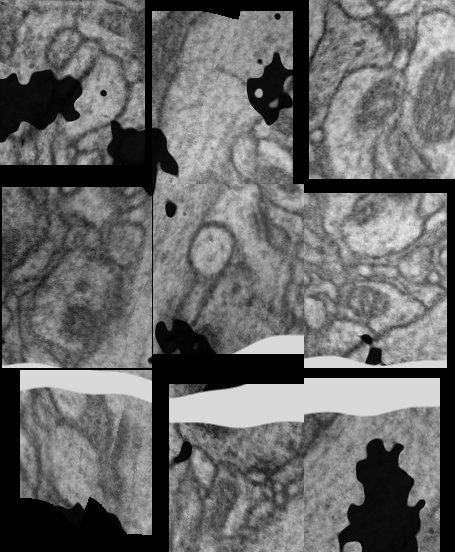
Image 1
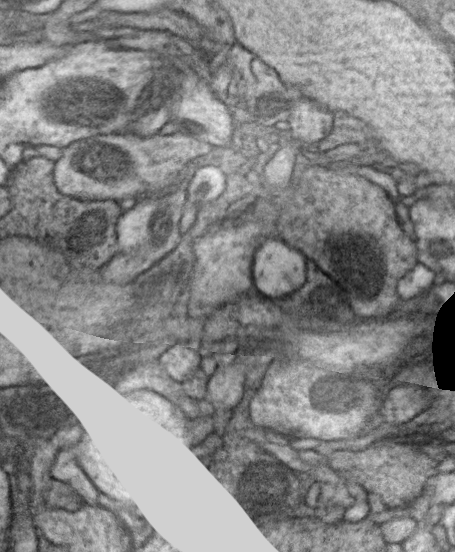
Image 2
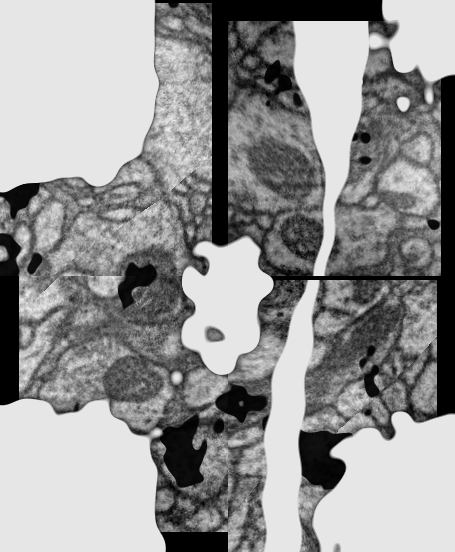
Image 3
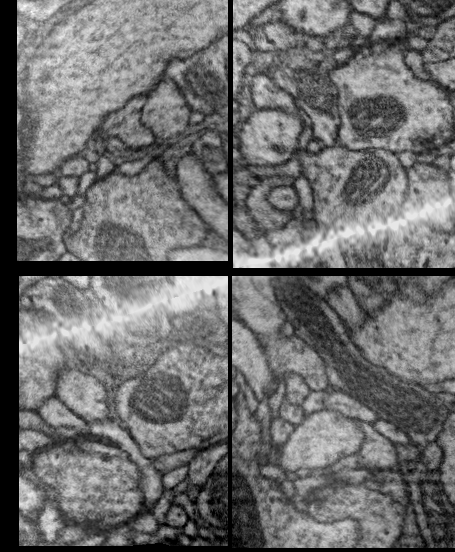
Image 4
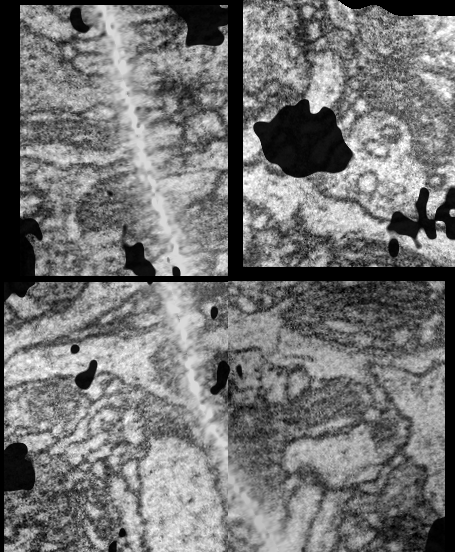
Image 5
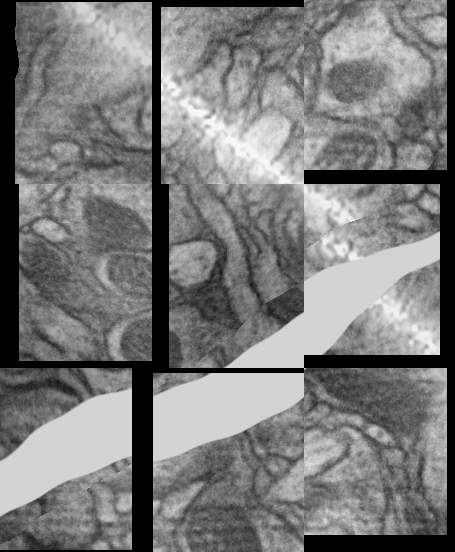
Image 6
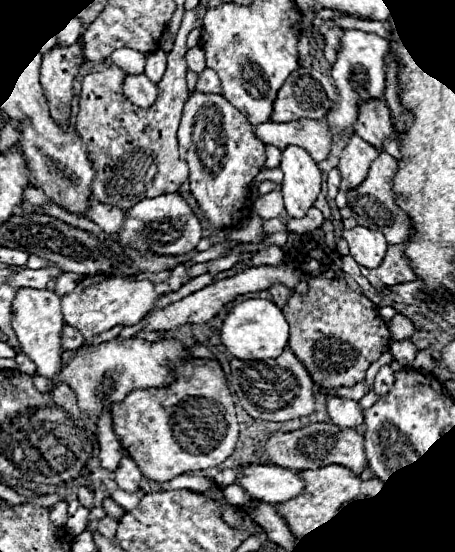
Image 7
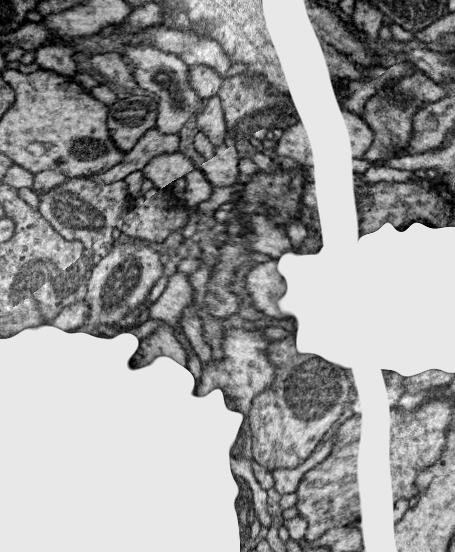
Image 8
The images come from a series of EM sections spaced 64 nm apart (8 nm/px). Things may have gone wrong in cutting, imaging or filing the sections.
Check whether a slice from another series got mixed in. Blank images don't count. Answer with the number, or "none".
5

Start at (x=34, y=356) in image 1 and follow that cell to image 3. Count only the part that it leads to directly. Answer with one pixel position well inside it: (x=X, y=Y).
(x=206, y=385)

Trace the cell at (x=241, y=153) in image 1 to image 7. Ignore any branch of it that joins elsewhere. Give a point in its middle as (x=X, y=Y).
(x=109, y=221)

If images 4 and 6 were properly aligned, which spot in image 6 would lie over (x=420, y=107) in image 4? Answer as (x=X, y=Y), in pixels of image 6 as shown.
(x=403, y=67)

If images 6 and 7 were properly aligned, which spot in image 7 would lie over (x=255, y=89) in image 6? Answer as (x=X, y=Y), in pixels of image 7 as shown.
(x=337, y=155)

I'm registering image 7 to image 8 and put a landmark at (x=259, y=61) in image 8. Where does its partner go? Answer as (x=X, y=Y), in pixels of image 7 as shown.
(x=431, y=183)

